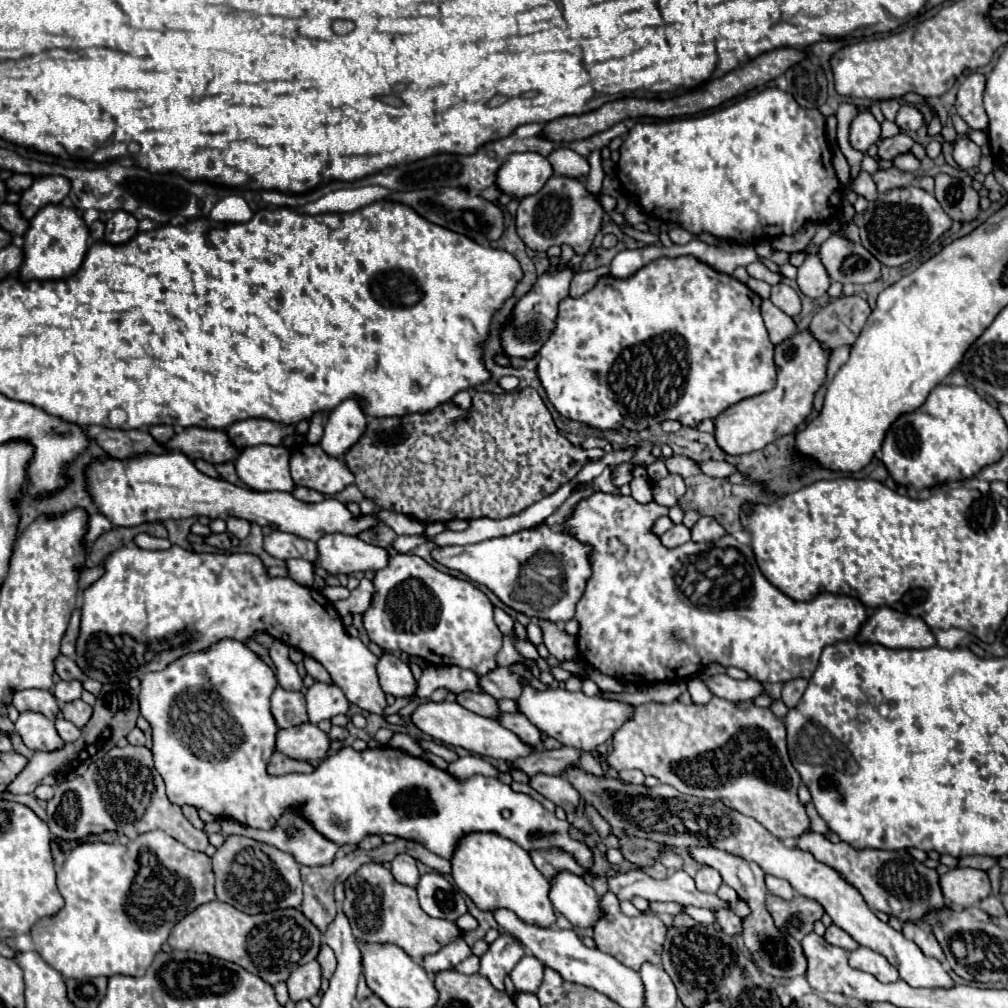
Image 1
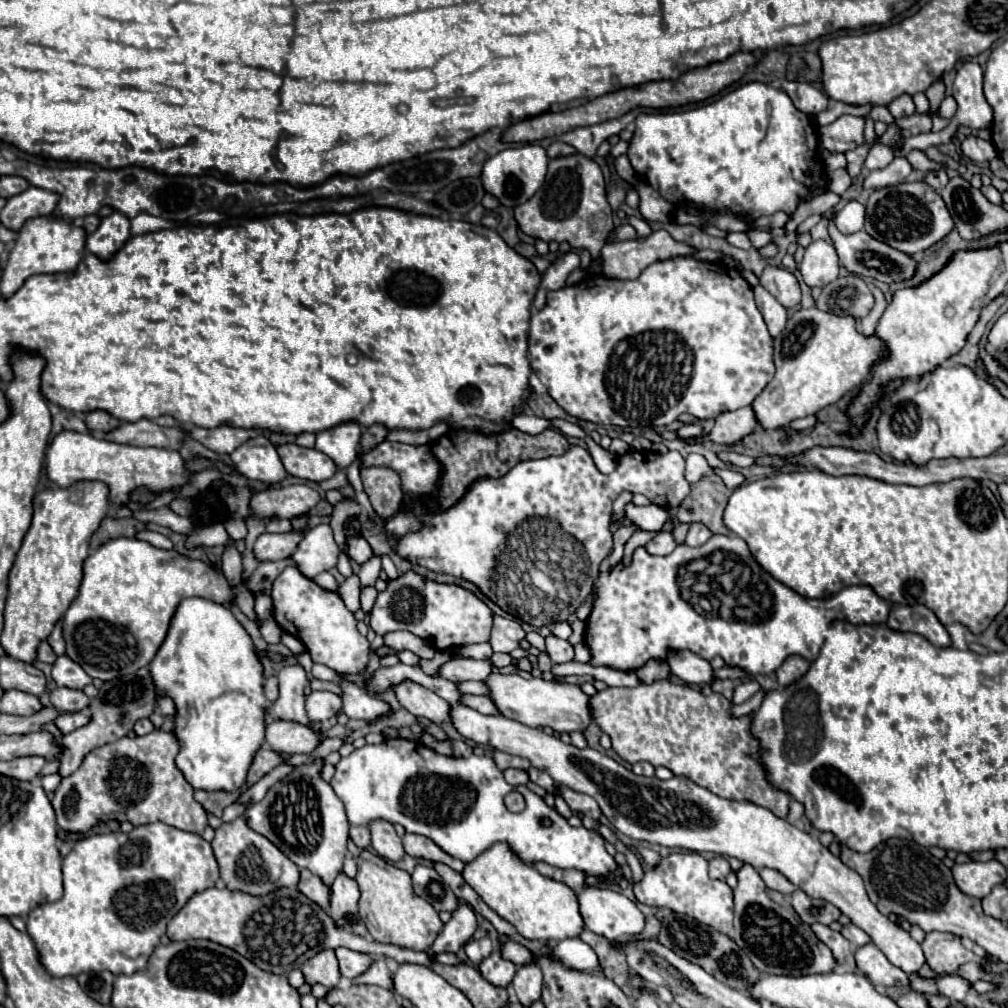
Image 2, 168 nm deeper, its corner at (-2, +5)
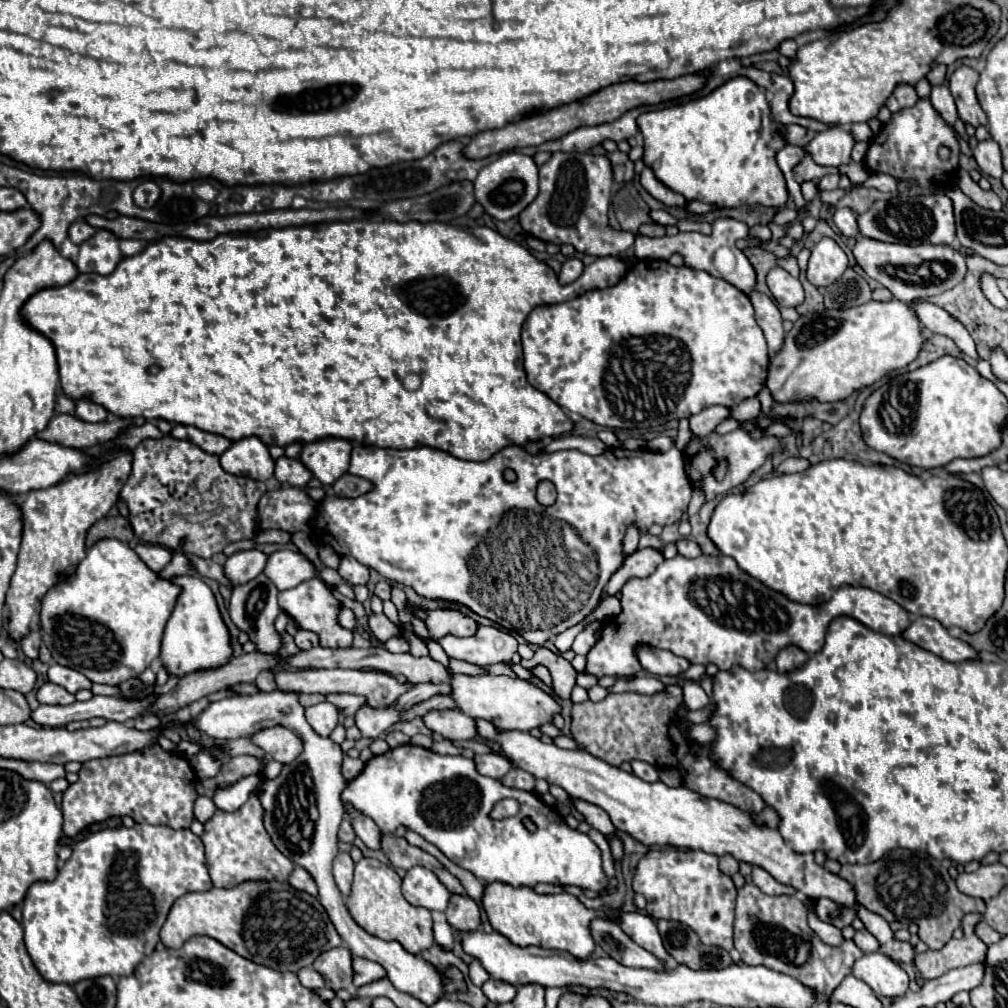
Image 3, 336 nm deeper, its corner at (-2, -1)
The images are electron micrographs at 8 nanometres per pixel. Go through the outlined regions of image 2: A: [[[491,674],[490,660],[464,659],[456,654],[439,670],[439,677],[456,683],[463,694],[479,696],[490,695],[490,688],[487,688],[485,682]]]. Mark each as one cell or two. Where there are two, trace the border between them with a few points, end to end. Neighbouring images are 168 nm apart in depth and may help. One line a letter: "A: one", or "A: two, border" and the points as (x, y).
A: two, border (484, 682), (481, 680), (463, 680), (457, 684)

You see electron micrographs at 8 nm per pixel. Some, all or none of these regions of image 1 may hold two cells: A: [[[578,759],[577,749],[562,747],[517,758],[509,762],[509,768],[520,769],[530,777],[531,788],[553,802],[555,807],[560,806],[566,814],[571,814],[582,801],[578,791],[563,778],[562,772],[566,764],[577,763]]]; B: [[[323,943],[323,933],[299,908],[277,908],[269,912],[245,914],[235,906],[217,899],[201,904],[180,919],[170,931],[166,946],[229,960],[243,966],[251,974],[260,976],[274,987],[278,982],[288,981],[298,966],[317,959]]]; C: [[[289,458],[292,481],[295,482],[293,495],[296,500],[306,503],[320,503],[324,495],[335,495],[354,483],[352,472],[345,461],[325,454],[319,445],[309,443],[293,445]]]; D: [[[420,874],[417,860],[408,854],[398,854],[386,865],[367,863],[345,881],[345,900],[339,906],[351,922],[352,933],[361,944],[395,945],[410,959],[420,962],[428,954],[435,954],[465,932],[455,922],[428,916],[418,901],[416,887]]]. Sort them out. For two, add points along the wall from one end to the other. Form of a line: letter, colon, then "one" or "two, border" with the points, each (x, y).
A: two, border (561, 775), (537, 773), (530, 777)
B: one
C: two, border (295, 485), (315, 489), (323, 495)
D: two, border (387, 865), (394, 878), (414, 887)

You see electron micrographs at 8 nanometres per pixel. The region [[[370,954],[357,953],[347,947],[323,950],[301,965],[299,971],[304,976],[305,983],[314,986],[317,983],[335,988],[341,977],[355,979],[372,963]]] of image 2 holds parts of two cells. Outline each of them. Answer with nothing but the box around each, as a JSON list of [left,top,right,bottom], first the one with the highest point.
[[333,947,373,980],[299,949,341,989]]

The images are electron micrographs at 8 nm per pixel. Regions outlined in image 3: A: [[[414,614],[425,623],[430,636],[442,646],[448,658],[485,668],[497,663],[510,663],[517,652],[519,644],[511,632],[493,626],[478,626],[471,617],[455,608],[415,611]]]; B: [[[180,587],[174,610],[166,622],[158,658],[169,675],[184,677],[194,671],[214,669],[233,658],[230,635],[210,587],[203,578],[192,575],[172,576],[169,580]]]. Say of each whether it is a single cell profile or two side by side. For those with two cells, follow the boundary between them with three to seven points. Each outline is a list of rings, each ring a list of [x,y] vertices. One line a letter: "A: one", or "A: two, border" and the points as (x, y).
A: two, border (479, 626), (469, 636), (460, 637), (453, 634), (444, 634), (437, 640)
B: one

